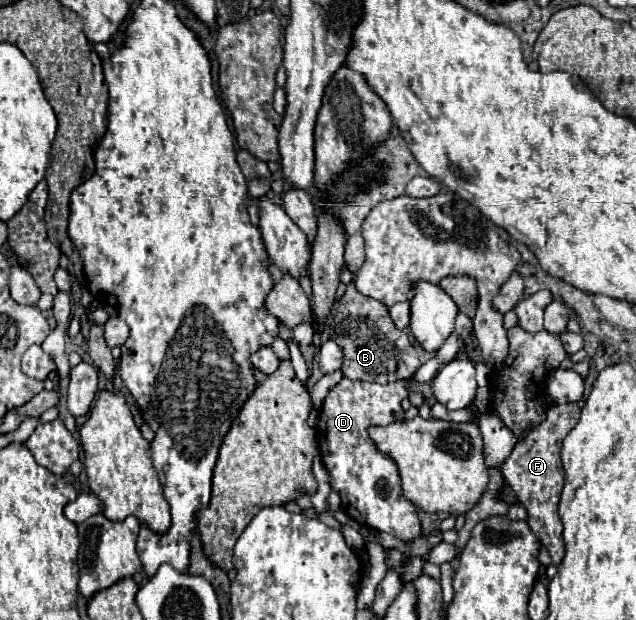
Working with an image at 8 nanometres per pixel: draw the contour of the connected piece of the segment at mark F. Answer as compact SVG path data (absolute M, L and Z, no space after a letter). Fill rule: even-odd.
M585 400L561 404L561 406L549 406L545 412L545 420L541 424L537 424L513 448L513 454L507 458L507 462L501 468L505 482L511 486L511 490L519 498L519 502L527 508L527 514L529 514L527 522L531 526L531 530L539 536L541 544L549 550L555 566L561 564L563 554L565 554L563 538L561 538L563 526L561 526L561 518L557 512L559 496L561 496L561 490L565 486L565 474L561 470L559 450L561 450L561 442L567 436L567 432L577 424L583 406L585 406Z

